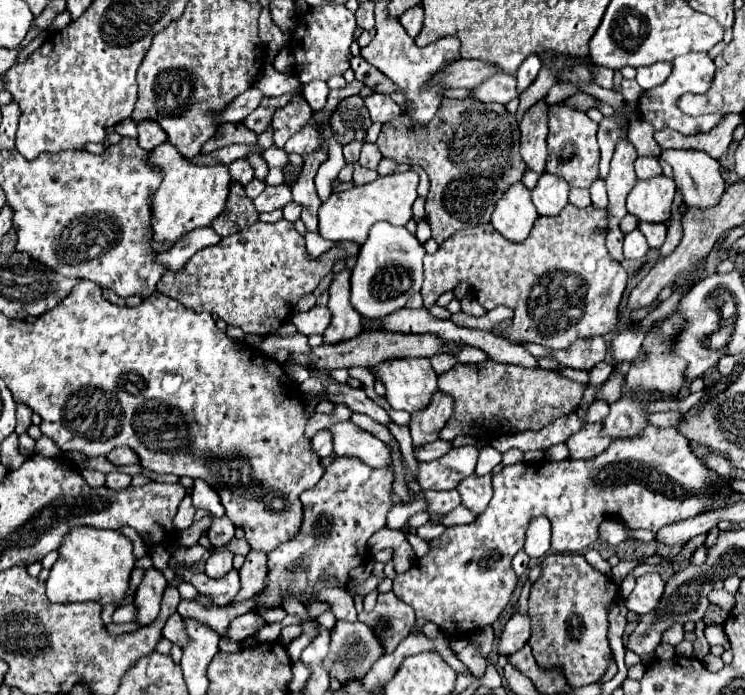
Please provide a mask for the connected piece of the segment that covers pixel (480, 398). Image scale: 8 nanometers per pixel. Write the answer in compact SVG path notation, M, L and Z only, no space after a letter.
M487 360L485 364L455 364L439 376L439 388L455 398L455 412L441 430L441 440L455 436L495 438L499 434L515 434L525 430L541 430L559 416L571 414L581 402L585 386L573 382L559 372L543 368L521 368Z

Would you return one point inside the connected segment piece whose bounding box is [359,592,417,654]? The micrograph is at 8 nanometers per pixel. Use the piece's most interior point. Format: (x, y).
(392, 619)

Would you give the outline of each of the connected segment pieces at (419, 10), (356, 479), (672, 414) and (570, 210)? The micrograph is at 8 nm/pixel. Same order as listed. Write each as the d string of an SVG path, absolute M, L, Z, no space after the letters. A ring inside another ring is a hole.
M417 4L417 8L409 8L409 12L403 12L399 16L399 22L407 30L407 34L415 38L423 28L423 6Z
M335 456L323 478L301 494L303 524L297 536L267 556L269 580L265 592L253 596L257 608L279 608L285 596L297 598L301 604L317 602L317 584L347 584L349 572L371 558L367 540L385 526L391 492L387 470L373 470L357 458Z
M675 411L657 412L647 418L649 424L661 428L676 428L681 414Z
M567 204L557 216L539 216L531 236L519 244L505 240L491 224L477 224L457 230L439 246L435 254L427 254L423 258L425 282L421 296L427 296L427 288L433 288L433 278L467 278L467 284L485 310L493 310L501 304L515 310L513 326L503 334L503 338L513 342L529 340L555 350L569 348L577 338L603 336L617 326L617 306L627 286L627 272L609 256L605 248L607 232L607 208L595 208L593 204L587 208Z

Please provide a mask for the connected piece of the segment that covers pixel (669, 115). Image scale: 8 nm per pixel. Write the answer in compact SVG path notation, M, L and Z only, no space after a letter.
M691 52L691 54L685 54L685 56L677 56L677 60L671 62L673 64L673 72L669 76L669 80L665 80L665 84L653 88L653 90L647 90L641 94L639 98L639 112L641 112L641 118L647 120L649 124L653 124L655 130L663 130L663 128L671 128L671 130L677 130L685 136L689 134L697 134L697 132L707 132L711 130L715 124L719 124L723 119L723 115L707 114L699 116L699 118L693 118L693 116L685 116L679 108L677 108L677 100L691 92L691 94L703 94L709 90L711 82L713 82L713 74L715 74L715 62L709 54L705 52Z

